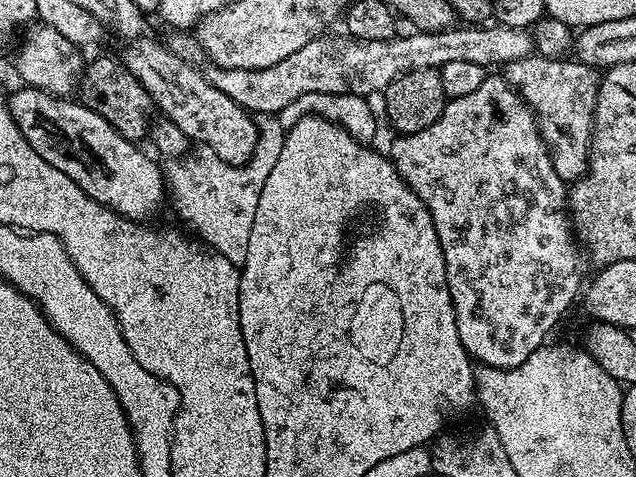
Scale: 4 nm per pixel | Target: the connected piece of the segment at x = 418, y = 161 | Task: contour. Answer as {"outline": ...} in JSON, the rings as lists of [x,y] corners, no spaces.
{"outline":[[[490,73],[487,74],[484,85],[476,89],[476,93],[468,93],[464,97],[449,100],[442,116],[432,121],[428,129],[420,129],[411,135],[398,135],[395,140],[390,151],[388,150],[388,158],[400,173],[402,180],[418,194],[420,201],[424,201],[432,217],[432,225],[436,225],[436,237],[444,253],[446,280],[464,349],[470,354],[471,360],[477,361],[484,367],[499,367],[505,371],[509,367],[519,367],[521,363],[528,361],[533,351],[538,350],[547,342],[546,334],[561,321],[562,314],[573,305],[577,295],[579,298],[584,287],[584,279],[582,283],[584,251],[572,230],[572,220],[568,214],[568,187],[556,173],[550,149],[542,140],[541,132],[538,131],[537,115],[522,100],[522,96],[511,87],[506,78],[498,73]]]}

